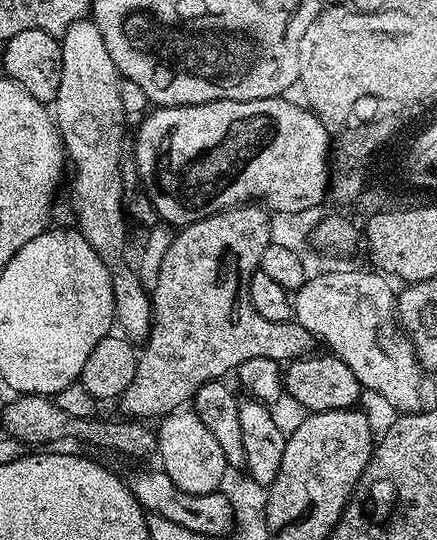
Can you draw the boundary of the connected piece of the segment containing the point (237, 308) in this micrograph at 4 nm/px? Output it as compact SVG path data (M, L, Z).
M248 202L180 227L172 235L171 245L162 259L157 286L150 292L151 331L138 353L133 382L129 382L117 401L124 417L140 422L158 421L190 405L205 382L223 380L226 372L234 373L248 358L290 362L316 351L316 338L305 326L294 322L269 322L269 318L261 318L261 314L253 310L249 286L252 276L260 271L259 263L265 248L271 244L270 220L266 207Z

